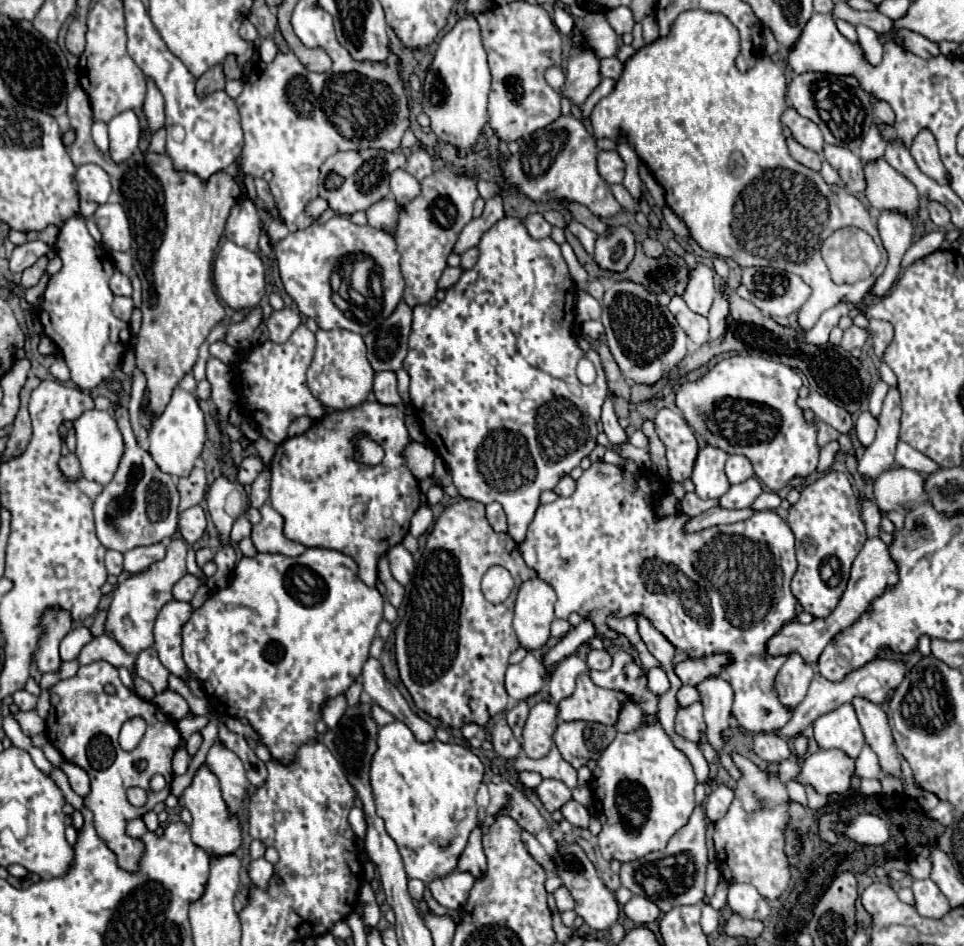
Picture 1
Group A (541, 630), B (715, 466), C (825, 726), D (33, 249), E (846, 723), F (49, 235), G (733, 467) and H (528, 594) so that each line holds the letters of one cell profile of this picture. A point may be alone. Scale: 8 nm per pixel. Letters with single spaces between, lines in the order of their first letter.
A H
B
C E
D
F
G

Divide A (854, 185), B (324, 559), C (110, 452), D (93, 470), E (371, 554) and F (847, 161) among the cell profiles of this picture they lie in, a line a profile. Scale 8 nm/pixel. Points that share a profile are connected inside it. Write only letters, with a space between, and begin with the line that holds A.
A F
B
C D
E

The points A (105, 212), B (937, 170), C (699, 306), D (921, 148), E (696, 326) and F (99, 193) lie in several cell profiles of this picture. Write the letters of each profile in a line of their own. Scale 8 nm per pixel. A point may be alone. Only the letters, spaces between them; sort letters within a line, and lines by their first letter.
A
B D
C
E
F

